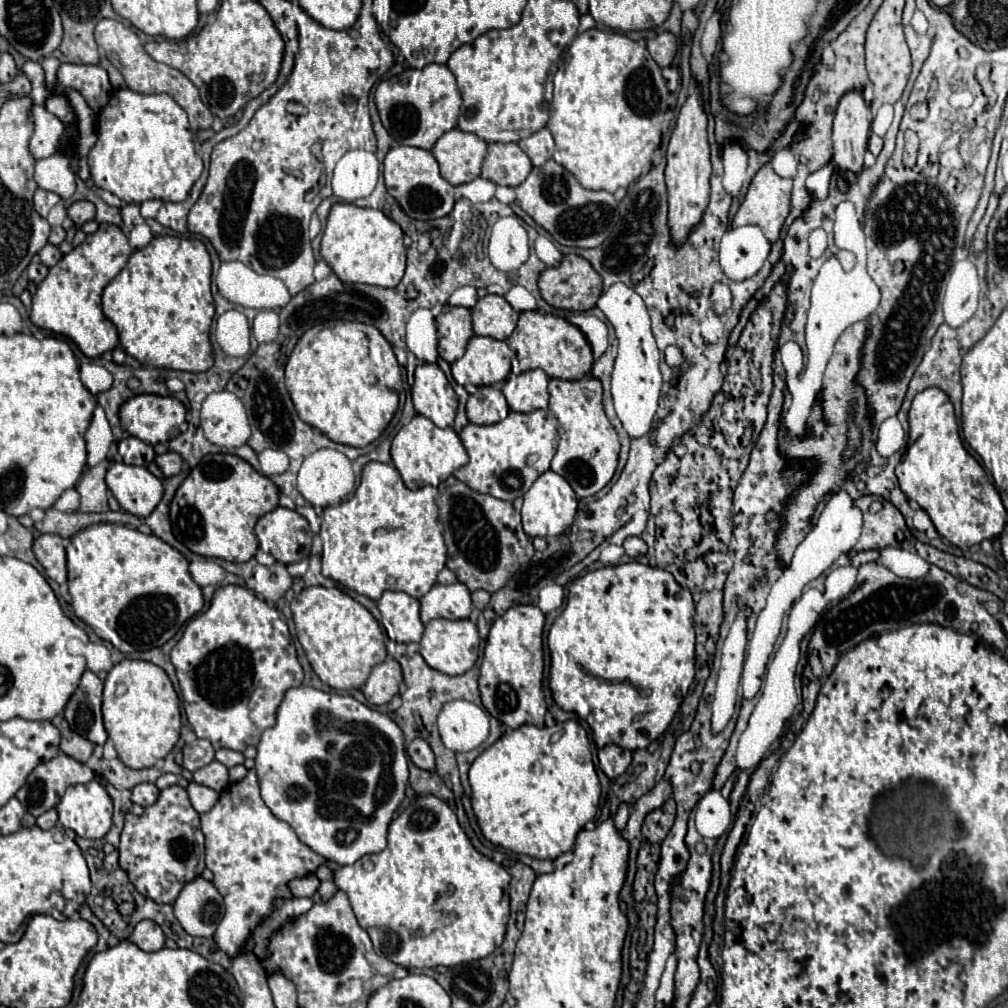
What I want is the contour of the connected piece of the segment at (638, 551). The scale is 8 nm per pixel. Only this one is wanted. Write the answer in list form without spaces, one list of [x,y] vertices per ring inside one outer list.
[[[629,536],[625,542],[623,542],[623,548],[625,548],[625,554],[631,556],[631,558],[643,558],[647,554],[647,544],[639,538],[639,536]]]

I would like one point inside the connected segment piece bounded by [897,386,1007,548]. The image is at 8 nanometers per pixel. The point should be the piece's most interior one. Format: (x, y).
(937, 472)

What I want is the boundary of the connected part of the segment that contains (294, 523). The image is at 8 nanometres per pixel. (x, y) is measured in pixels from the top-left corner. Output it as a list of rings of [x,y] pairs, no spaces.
[[[277,506],[255,524],[259,550],[271,554],[277,562],[293,564],[309,556],[311,530],[307,520],[295,510]]]

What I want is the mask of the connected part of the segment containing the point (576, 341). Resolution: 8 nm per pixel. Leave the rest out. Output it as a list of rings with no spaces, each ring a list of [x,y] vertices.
[[[537,310],[521,312],[517,328],[505,342],[511,352],[511,368],[518,366],[521,372],[541,368],[547,372],[549,378],[559,380],[581,380],[585,374],[591,372],[593,366],[593,350],[585,340],[585,334],[569,324],[565,318],[541,314]]]

